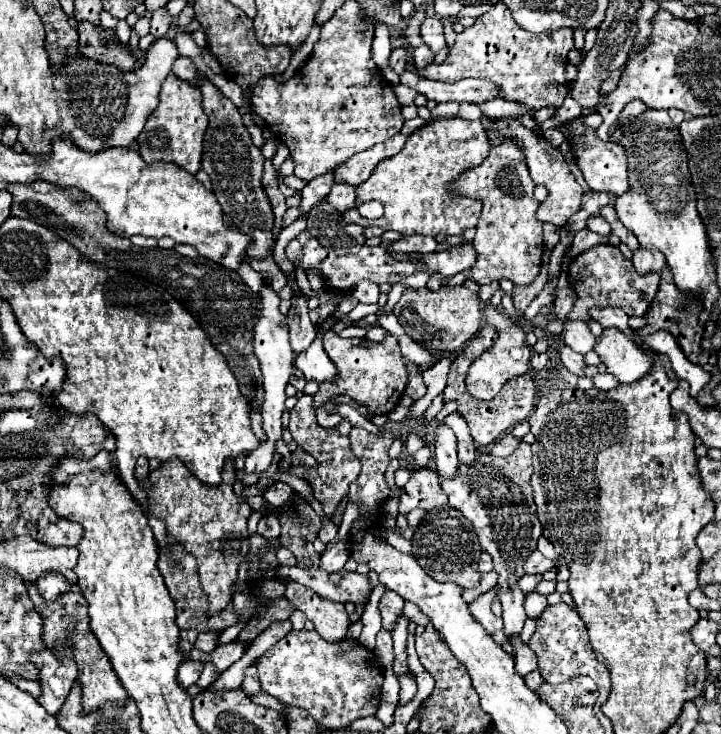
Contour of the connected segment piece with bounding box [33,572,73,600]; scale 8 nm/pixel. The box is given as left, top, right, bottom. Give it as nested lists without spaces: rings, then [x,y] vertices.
[[[47,572],[45,576],[33,580],[39,588],[39,594],[45,598],[45,600],[55,600],[59,594],[67,592],[67,590],[73,590],[71,586],[67,586],[67,580],[63,578],[63,574],[55,574],[55,572]]]

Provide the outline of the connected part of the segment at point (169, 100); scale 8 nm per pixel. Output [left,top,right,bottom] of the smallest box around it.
[139,74,207,174]

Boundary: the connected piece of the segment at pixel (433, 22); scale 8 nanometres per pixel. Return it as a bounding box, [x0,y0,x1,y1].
[421,18,445,54]

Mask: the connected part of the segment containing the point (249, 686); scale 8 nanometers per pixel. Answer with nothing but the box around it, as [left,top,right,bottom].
[241,664,261,694]

